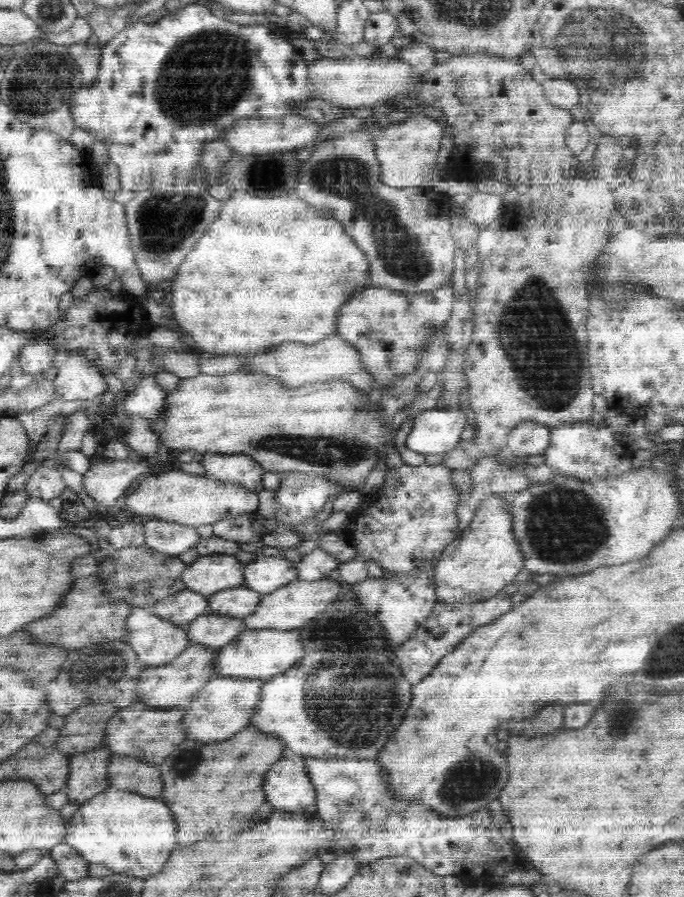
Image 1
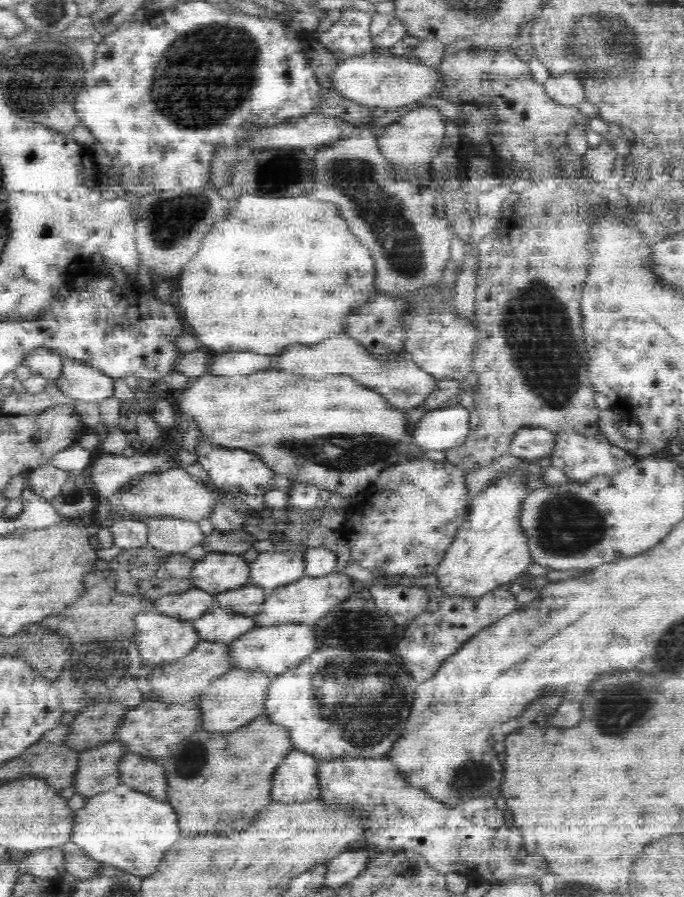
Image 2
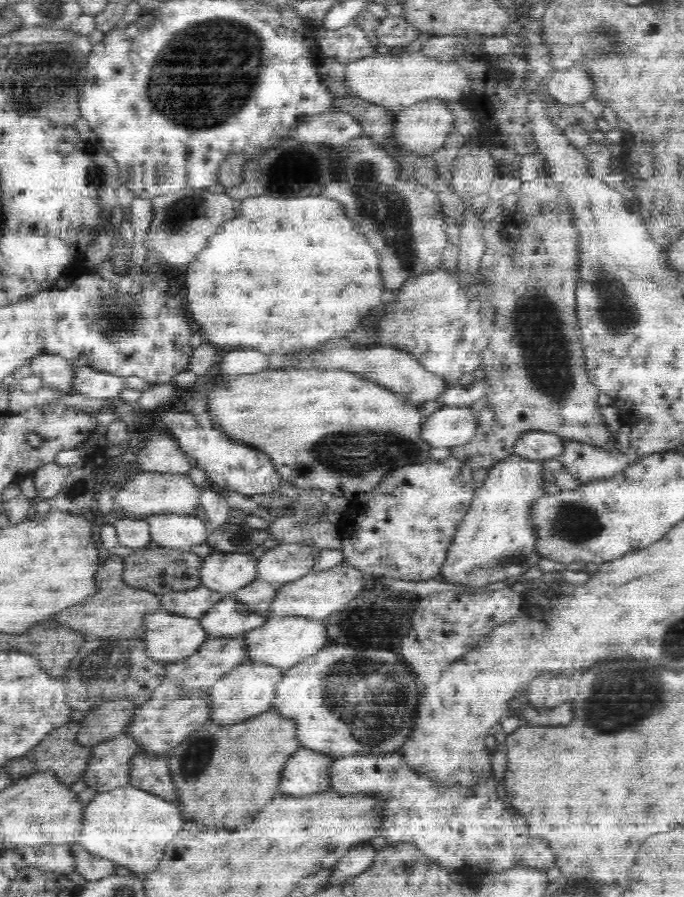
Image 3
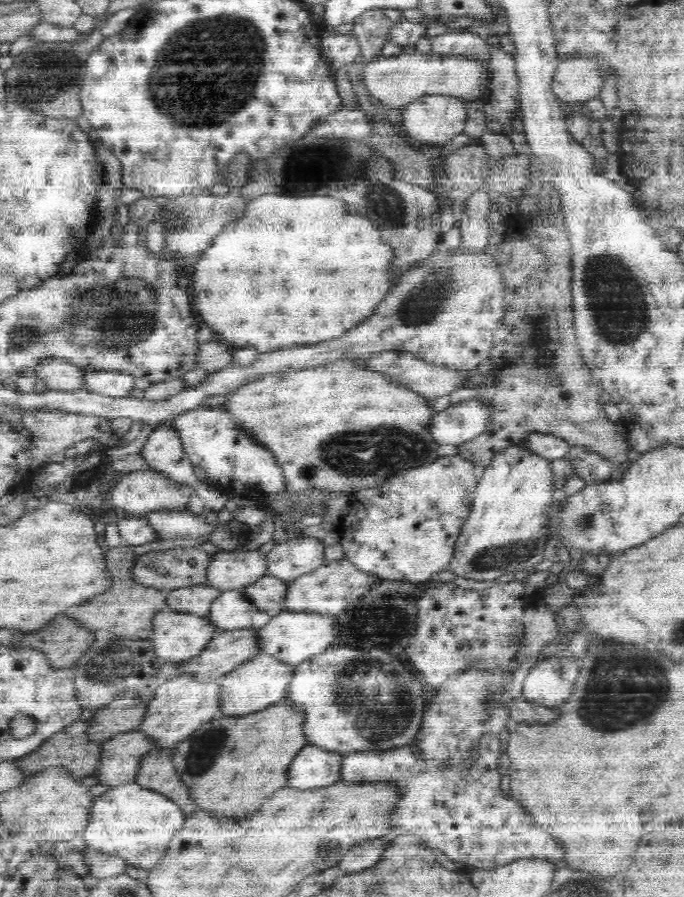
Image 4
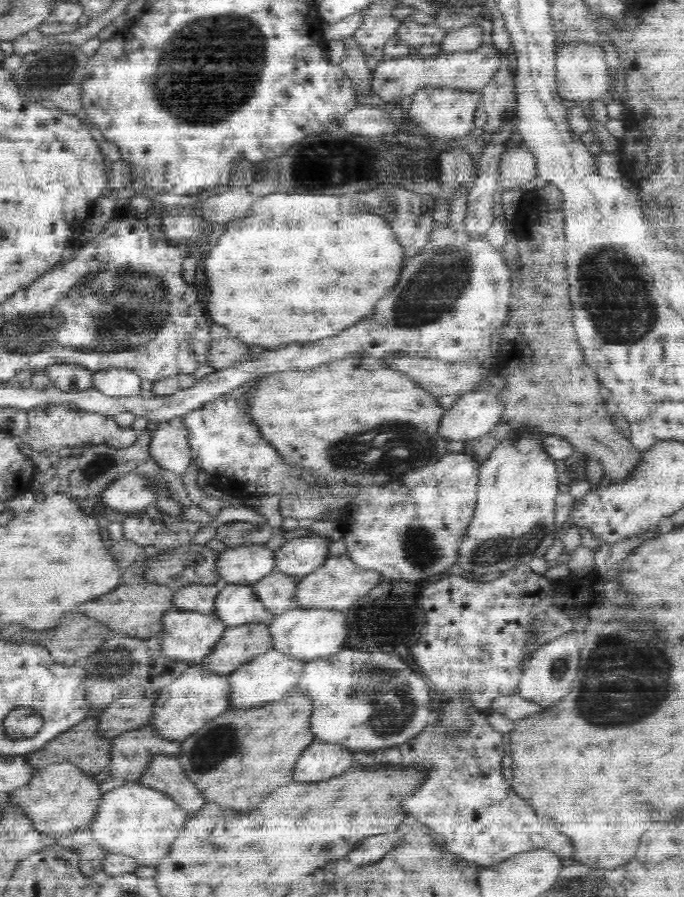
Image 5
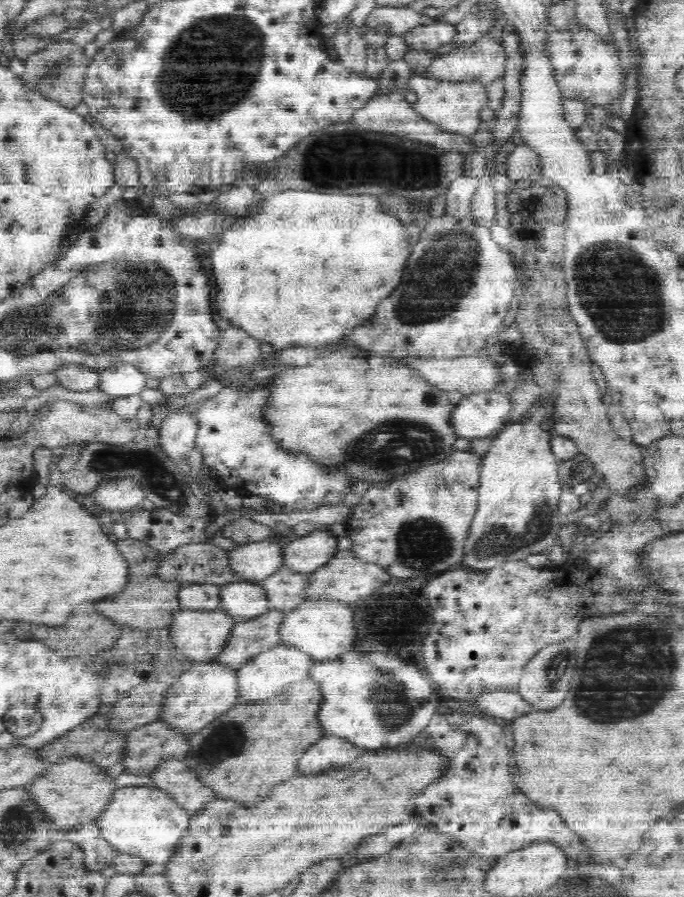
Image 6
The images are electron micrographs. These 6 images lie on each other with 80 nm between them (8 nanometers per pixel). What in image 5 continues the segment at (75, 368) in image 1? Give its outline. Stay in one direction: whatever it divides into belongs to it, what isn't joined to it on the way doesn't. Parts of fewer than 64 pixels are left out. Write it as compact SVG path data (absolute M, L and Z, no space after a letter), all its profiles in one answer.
M113 368L96 371L94 386L102 395L122 398L141 394L142 377L130 368Z

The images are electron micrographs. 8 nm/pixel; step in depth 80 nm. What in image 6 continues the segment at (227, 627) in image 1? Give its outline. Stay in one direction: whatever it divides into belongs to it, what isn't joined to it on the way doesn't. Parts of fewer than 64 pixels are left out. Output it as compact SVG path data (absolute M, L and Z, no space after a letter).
M243 580L222 586L221 608L238 618L238 623L254 619L270 610L268 589L261 581Z

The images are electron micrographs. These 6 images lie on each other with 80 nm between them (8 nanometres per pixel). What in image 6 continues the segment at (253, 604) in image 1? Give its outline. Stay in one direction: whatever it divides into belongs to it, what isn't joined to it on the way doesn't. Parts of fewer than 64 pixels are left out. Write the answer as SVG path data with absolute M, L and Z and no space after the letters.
M289 566L282 567L261 581L268 589L270 610L294 610L307 598L313 573L296 572Z

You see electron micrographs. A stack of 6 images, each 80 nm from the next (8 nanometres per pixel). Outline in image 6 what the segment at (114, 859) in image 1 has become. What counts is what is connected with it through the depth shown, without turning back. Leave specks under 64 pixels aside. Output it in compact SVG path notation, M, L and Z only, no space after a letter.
M150 786L122 787L117 790L112 803L100 816L96 824L102 828L102 837L109 845L114 846L120 853L141 856L150 863L166 863L174 854L182 850L182 840L189 831L192 814L182 808L169 794L162 789Z

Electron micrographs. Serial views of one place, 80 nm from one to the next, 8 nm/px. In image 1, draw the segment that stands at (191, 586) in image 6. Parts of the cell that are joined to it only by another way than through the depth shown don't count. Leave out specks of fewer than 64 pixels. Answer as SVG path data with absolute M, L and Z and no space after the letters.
M188 588L155 602L150 610L178 625L188 625L209 610L209 595Z

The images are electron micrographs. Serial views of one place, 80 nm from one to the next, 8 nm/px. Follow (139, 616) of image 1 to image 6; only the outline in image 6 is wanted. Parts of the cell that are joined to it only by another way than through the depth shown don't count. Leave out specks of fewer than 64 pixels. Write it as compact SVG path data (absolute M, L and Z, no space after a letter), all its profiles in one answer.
M222 608L212 611L186 609L177 616L174 624L170 625L174 644L178 652L190 657L195 663L218 660L229 646L234 627L238 624L238 618Z

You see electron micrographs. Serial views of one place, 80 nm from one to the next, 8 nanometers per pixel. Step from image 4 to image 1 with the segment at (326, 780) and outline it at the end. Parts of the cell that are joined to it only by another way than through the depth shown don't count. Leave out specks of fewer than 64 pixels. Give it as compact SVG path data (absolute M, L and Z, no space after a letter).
M288 751L266 777L267 803L278 811L315 804L317 792L309 775L309 757Z

